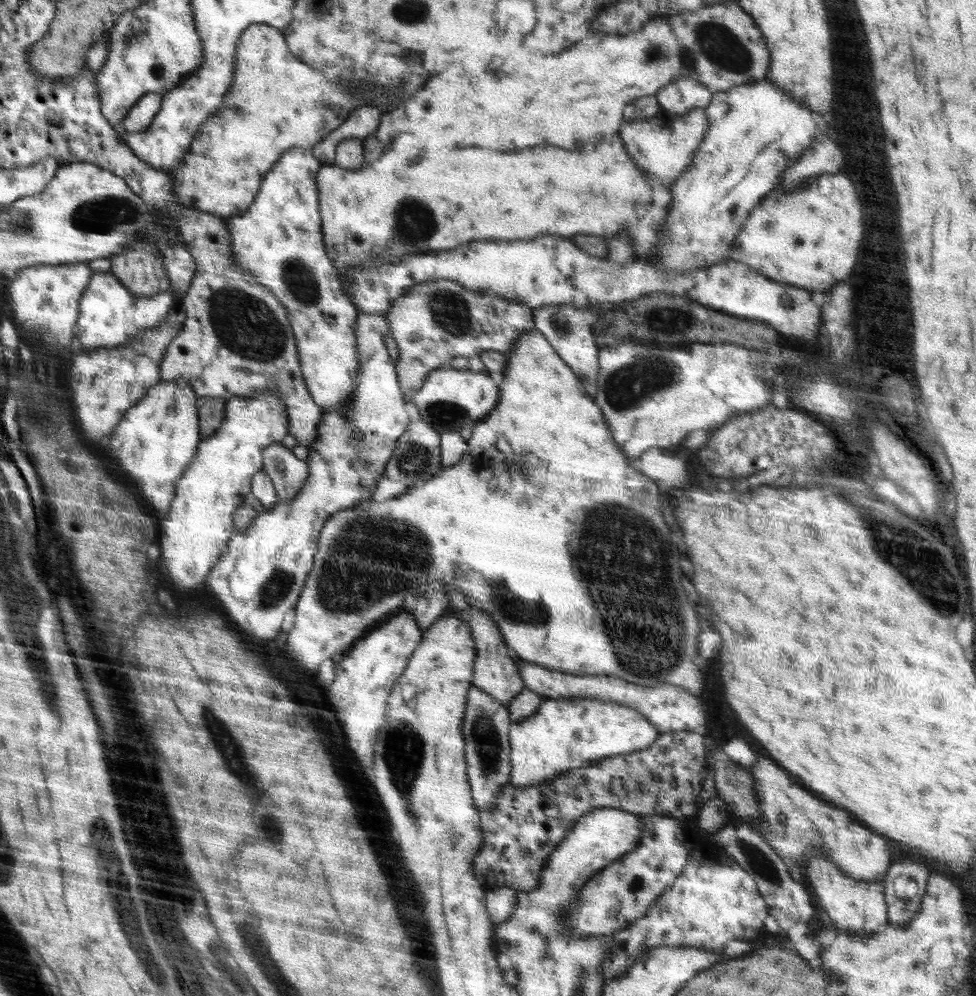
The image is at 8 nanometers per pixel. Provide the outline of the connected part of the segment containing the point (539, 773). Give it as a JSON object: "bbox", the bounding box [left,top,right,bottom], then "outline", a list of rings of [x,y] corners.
{"bbox":[509,698,659,787],"outline":[[[595,698],[545,699],[535,713],[510,725],[509,784],[524,787],[550,782],[572,769],[584,768],[586,763],[642,751],[659,736],[653,724],[622,703]]]}

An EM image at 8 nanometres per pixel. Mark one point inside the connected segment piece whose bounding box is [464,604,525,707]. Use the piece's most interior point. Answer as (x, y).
(496, 668)

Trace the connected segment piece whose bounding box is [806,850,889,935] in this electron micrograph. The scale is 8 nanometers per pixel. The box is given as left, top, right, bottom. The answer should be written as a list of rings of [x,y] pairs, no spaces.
[[[812,850],[810,855],[812,856],[808,858],[806,883],[833,922],[832,928],[835,932],[871,935],[889,924],[884,880],[878,879],[874,882],[854,880],[841,871],[840,867],[836,868],[828,858],[824,858],[820,851]]]

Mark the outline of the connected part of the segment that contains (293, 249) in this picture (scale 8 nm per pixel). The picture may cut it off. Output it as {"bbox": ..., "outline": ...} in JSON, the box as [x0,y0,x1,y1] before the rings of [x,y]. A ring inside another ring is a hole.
{"bbox":[221,148,359,412],"outline":[[[295,148],[284,152],[280,160],[261,179],[260,190],[244,214],[221,217],[229,234],[233,259],[255,276],[260,285],[272,291],[287,310],[295,336],[302,378],[312,400],[326,412],[341,410],[356,392],[358,358],[355,328],[359,311],[341,288],[339,274],[327,255],[323,239],[317,174],[322,166],[311,150]]]}

